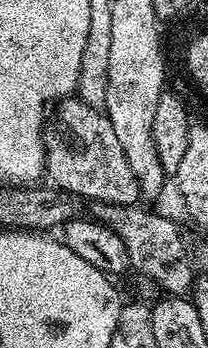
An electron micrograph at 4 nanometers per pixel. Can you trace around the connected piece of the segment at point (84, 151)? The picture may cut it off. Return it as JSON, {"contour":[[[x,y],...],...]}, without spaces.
{"contour":[[[78,97],[62,100],[46,124],[43,147],[47,150],[46,178],[51,178],[58,190],[83,201],[91,199],[126,207],[140,202],[137,177],[129,169],[129,161],[125,161],[125,149],[121,149],[109,117],[100,108],[90,107]]]}

